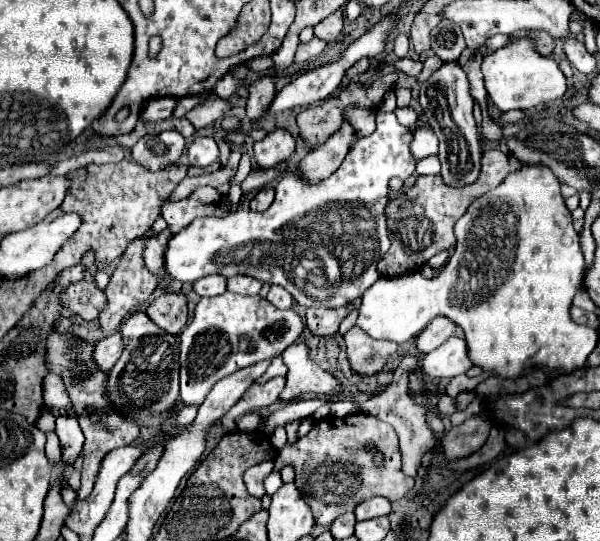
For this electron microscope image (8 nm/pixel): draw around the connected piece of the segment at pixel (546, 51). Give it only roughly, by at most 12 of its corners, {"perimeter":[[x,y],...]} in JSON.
{"perimeter":[[531,31],[535,47],[543,55],[551,55],[555,39],[543,31]]}

